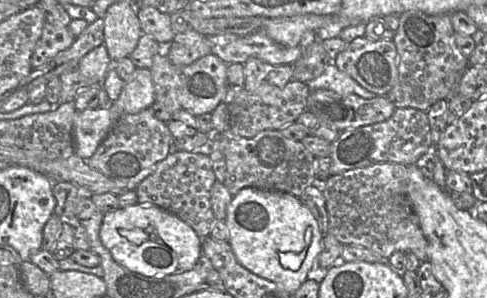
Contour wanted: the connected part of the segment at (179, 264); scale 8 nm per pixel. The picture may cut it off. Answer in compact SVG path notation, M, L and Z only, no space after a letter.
M136 204L105 213L99 236L117 263L144 276L191 270L203 254L202 238L178 216L155 205Z

